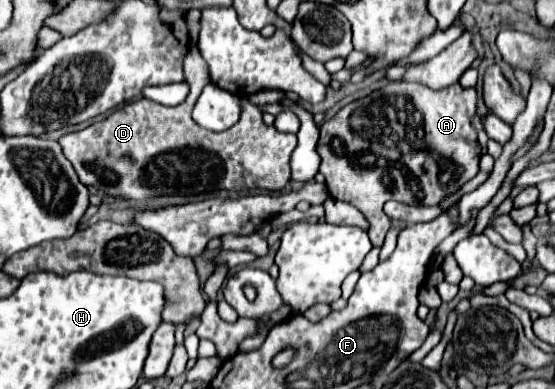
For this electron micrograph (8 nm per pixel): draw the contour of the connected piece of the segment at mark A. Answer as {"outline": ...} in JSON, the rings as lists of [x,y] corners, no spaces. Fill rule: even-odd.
{"outline":[[[399,80],[399,82],[389,82],[387,86],[383,86],[379,90],[373,90],[365,98],[353,100],[351,104],[341,108],[331,120],[321,124],[321,138],[319,138],[319,144],[317,144],[317,152],[321,156],[319,172],[325,176],[325,184],[329,188],[329,194],[335,200],[349,202],[349,204],[353,204],[355,208],[359,208],[363,212],[363,216],[369,222],[369,238],[371,238],[371,243],[374,247],[381,247],[383,245],[386,234],[390,229],[390,225],[386,225],[386,215],[383,210],[383,204],[387,200],[399,200],[399,202],[405,202],[405,204],[435,206],[435,204],[439,204],[441,198],[445,198],[447,194],[457,192],[467,180],[471,180],[479,172],[479,152],[481,152],[481,148],[479,148],[479,142],[477,142],[477,130],[471,124],[471,116],[475,112],[477,112],[477,92],[475,92],[475,88],[461,88],[459,84],[453,84],[453,86],[443,88],[443,90],[431,90],[431,88],[413,84],[413,82]]]}

